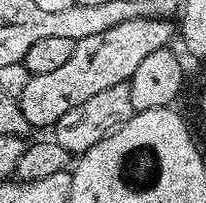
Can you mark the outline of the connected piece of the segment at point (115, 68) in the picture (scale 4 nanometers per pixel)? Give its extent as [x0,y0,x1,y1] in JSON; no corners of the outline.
[19,16,175,128]

